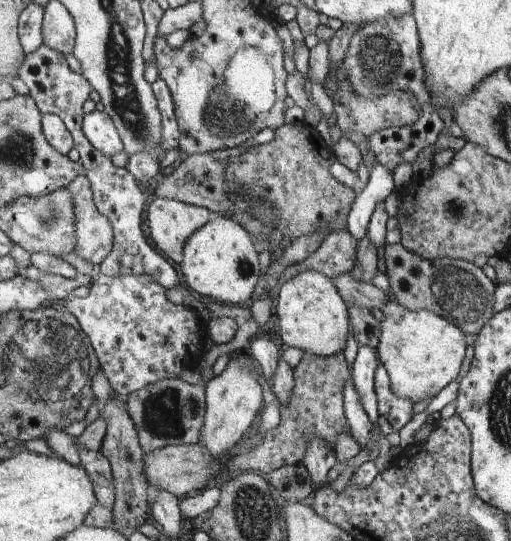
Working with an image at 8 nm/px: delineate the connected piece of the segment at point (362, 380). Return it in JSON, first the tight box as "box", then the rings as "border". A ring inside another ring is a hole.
{"box":[352,346,380,426],"border":[[[359,346],[355,361],[352,366],[352,379],[365,413],[369,416],[369,421],[375,426],[379,417],[378,399],[374,388],[374,375],[379,367],[380,361],[377,357],[376,349],[367,346]]]}

